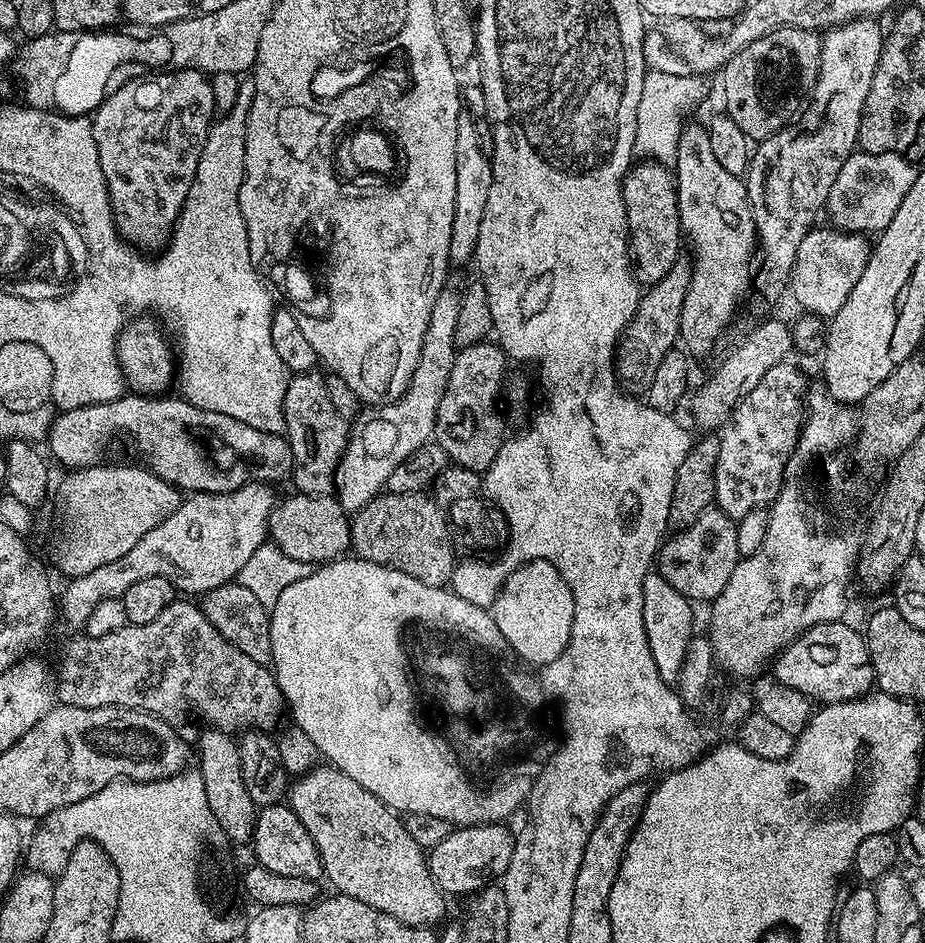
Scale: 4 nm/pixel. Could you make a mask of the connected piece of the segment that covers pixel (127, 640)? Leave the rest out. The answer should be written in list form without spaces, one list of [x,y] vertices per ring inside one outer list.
[[[184,598],[173,600],[170,606],[166,606],[166,610],[162,610],[162,614],[158,614],[158,618],[154,618],[154,622],[146,622],[145,624],[127,623],[123,628],[114,630],[112,634],[102,634],[101,636],[79,634],[80,636],[74,637],[73,640],[65,646],[64,653],[60,656],[60,676],[58,672],[59,703],[69,704],[70,706],[82,706],[83,708],[114,706],[117,704],[119,708],[137,708],[143,712],[160,716],[169,722],[188,720],[191,716],[197,716],[198,719],[205,720],[203,723],[207,725],[207,727],[217,728],[229,734],[239,733],[245,726],[252,730],[275,729],[277,727],[276,715],[278,715],[280,711],[283,713],[286,705],[284,703],[284,695],[280,692],[280,687],[278,686],[278,682],[276,681],[271,667],[254,662],[254,658],[242,654],[242,650],[238,650],[229,640],[222,638],[222,634],[218,634],[218,630],[214,630],[214,626],[208,621],[208,615],[204,613],[203,607],[196,605],[195,608],[194,605],[187,604],[187,602],[192,603]]]

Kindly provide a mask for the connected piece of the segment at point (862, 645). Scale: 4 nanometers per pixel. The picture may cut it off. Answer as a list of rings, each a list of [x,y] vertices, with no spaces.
[[[844,623],[819,624],[799,636],[793,644],[787,644],[774,661],[775,683],[806,694],[820,706],[841,704],[869,695],[876,683],[876,675],[870,662],[867,639]]]

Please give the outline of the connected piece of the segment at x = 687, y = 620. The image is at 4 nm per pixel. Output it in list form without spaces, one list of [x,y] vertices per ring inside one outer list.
[[[648,571],[646,578],[640,581],[640,623],[646,626],[646,638],[650,642],[650,654],[654,654],[654,666],[658,666],[658,674],[662,674],[662,678],[670,685],[675,685],[680,679],[682,662],[686,658],[688,644],[694,635],[692,608],[693,601],[679,593],[658,571]]]

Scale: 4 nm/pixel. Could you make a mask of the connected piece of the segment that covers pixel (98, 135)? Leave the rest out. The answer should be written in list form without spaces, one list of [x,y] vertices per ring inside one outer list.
[[[196,68],[167,71],[144,76],[141,80],[128,80],[121,88],[113,87],[90,116],[94,146],[98,146],[98,162],[106,178],[112,214],[116,218],[116,230],[123,240],[140,250],[160,250],[167,245],[190,194],[202,146],[206,146],[208,129],[212,127],[217,115],[212,81],[205,73]]]

